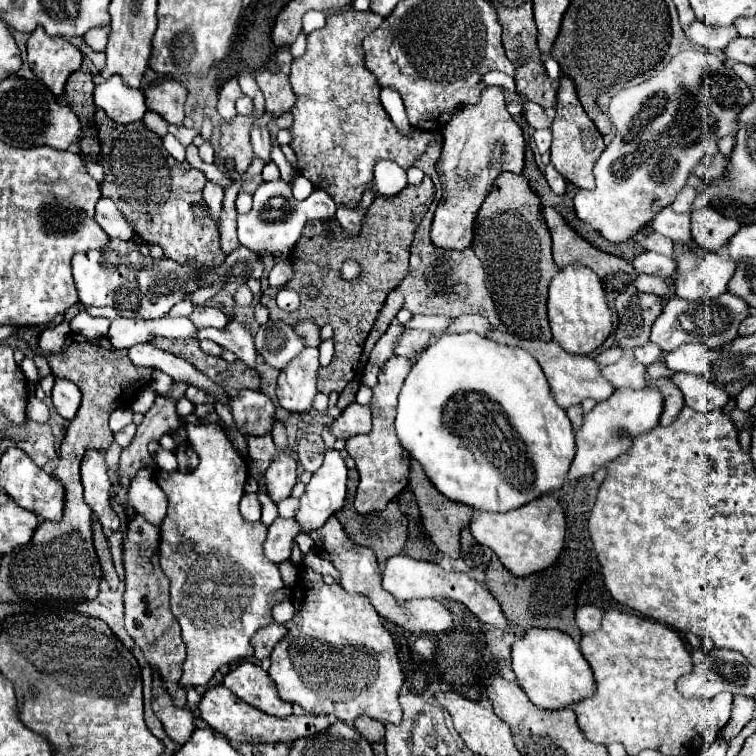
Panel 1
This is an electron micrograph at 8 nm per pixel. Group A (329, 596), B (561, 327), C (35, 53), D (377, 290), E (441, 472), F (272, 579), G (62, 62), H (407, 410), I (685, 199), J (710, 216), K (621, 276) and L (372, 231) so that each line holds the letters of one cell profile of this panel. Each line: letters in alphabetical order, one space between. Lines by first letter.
A
B
C G
D L
E H
F
I
J
K

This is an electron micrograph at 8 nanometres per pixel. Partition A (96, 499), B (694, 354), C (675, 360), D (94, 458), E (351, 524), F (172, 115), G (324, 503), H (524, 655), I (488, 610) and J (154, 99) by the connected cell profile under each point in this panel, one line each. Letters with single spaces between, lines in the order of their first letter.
A D
B C
E
F J
G
H
I

